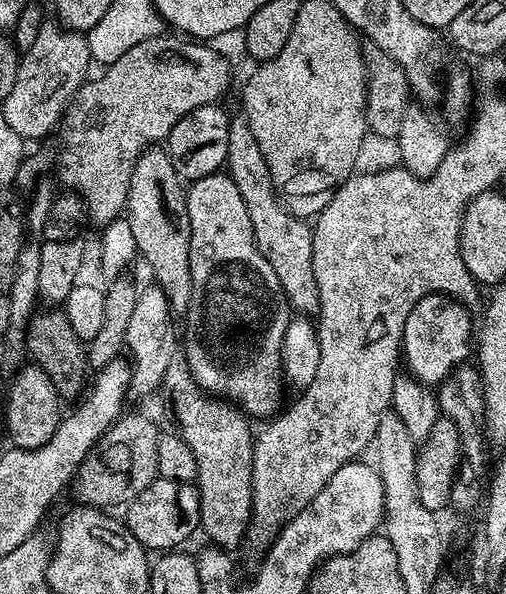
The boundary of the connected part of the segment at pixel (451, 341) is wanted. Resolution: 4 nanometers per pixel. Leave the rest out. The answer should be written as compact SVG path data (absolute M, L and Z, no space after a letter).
M431 293L418 303L412 305L410 315L404 320L404 340L402 342L402 361L408 364L407 372L417 381L429 387L439 386L455 369L469 360L468 352L474 349L474 321L468 315L467 309L453 297L446 297L443 293Z

